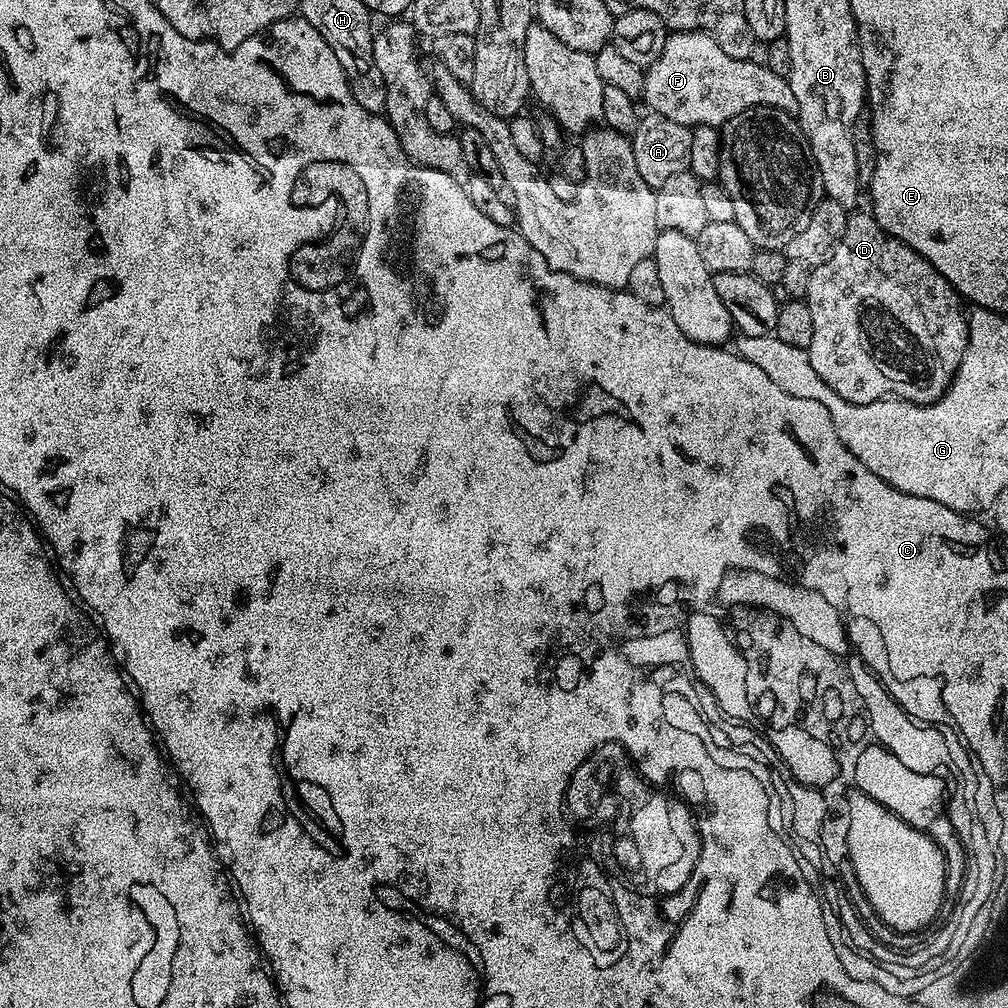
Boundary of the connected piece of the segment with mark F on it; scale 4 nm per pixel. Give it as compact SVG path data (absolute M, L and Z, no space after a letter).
M672 32L662 54L644 74L642 100L658 116L682 122L693 129L697 124L723 126L730 118L758 106L781 108L795 113L798 102L785 77L774 74L767 63L756 64L755 59L730 58L726 50L707 32Z

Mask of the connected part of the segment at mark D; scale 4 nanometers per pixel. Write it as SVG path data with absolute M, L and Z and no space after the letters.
M853 211L849 215L846 234L842 234L842 242L838 242L834 258L811 269L809 274L806 299L814 321L814 342L810 342L806 349L810 366L814 366L818 378L832 380L832 376L836 376L836 380L844 380L844 384L848 384L848 372L840 372L840 368L848 368L848 344L852 344L852 335L855 334L874 370L892 384L892 388L880 390L880 394L915 404L921 403L922 398L933 397L935 393L943 395L947 385L941 383L934 390L936 378L952 378L962 362L969 340L966 308L961 293L956 291L947 276L941 274L940 269L930 266L922 254L884 232L871 211L860 211Z

